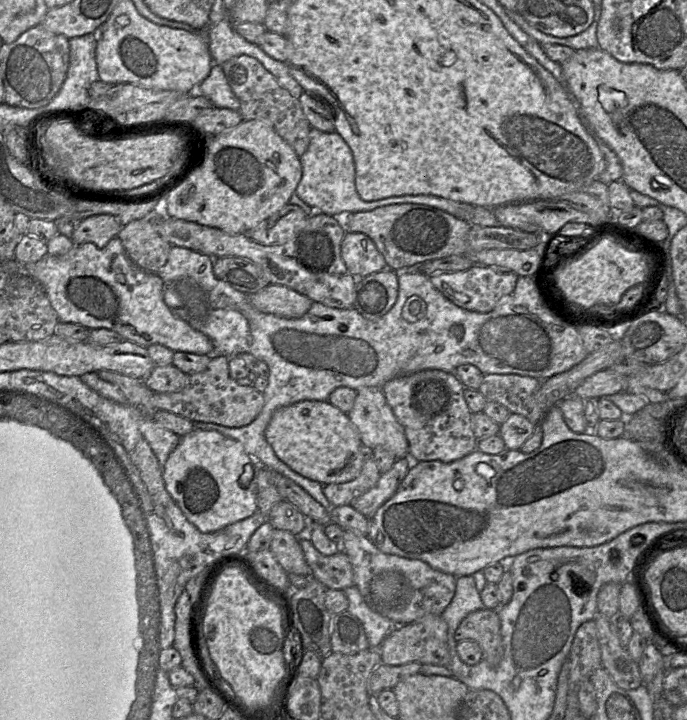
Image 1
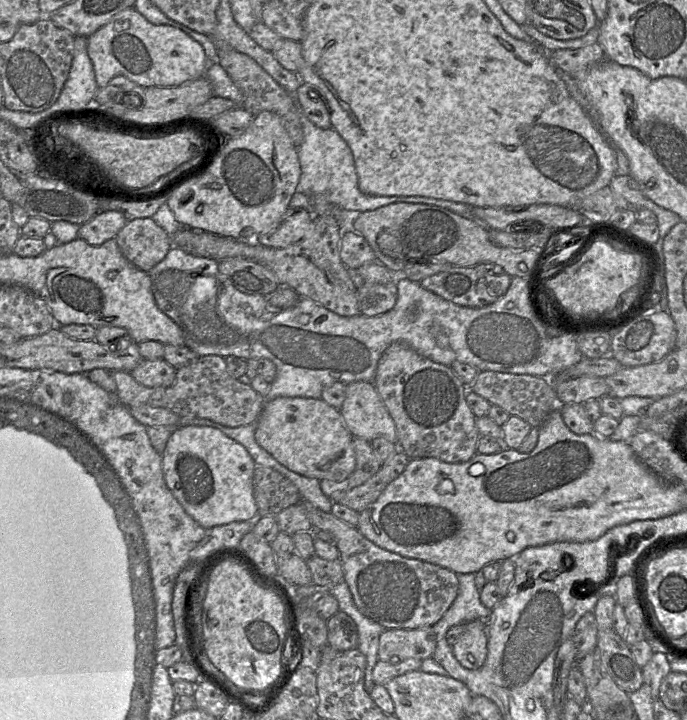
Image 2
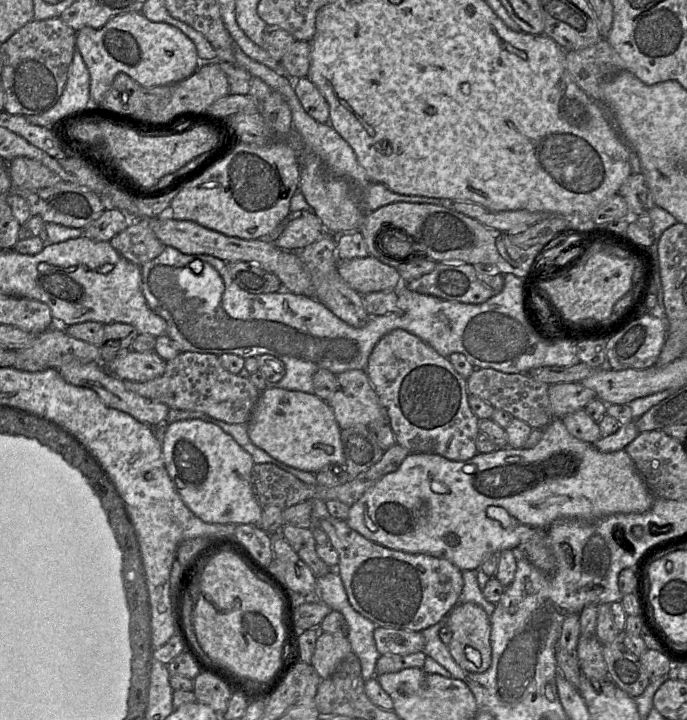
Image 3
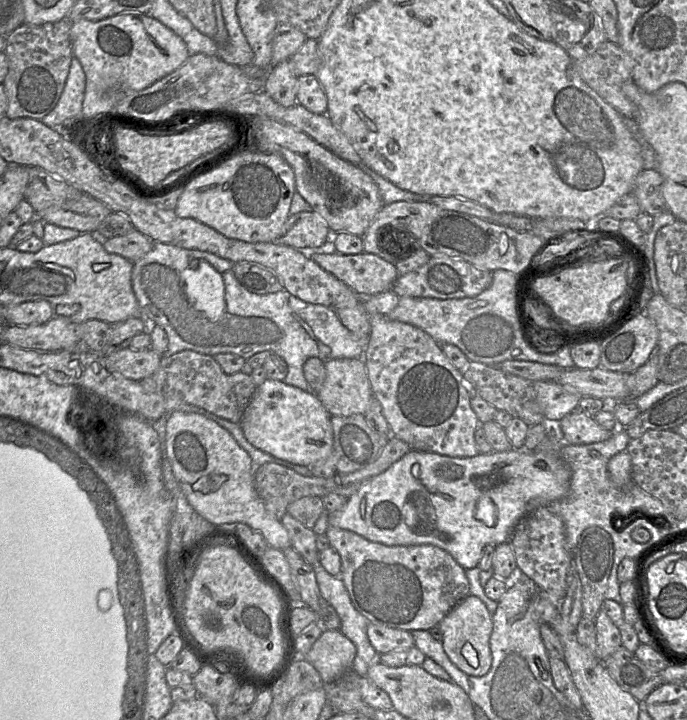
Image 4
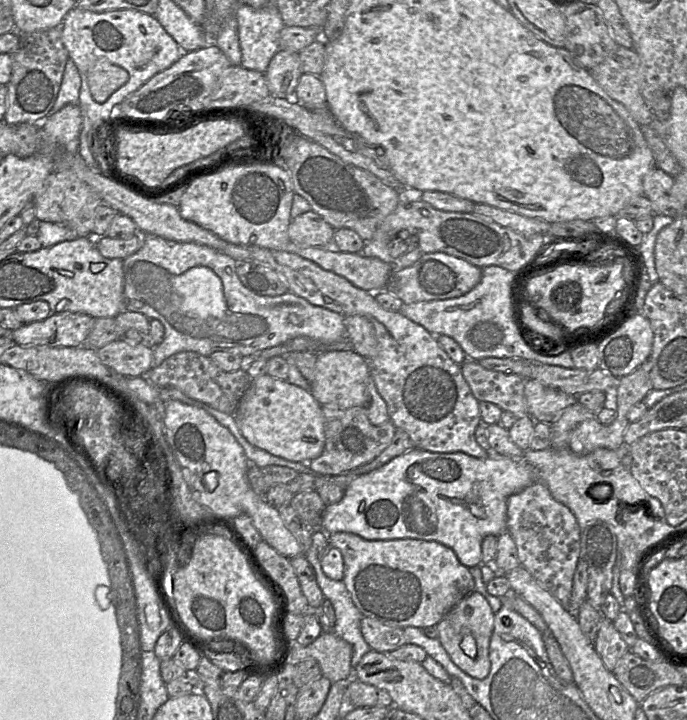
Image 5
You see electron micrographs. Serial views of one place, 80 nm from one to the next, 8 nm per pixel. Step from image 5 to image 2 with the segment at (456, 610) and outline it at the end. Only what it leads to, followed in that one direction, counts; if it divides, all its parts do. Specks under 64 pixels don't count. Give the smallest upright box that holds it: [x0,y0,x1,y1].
[452,620,487,669]

